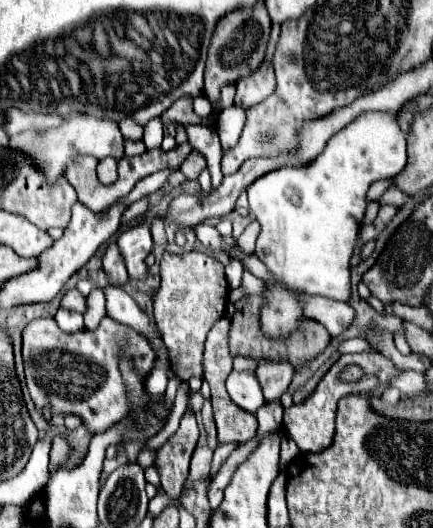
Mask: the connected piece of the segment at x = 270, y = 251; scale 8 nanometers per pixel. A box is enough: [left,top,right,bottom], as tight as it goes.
[248,109,406,339]

